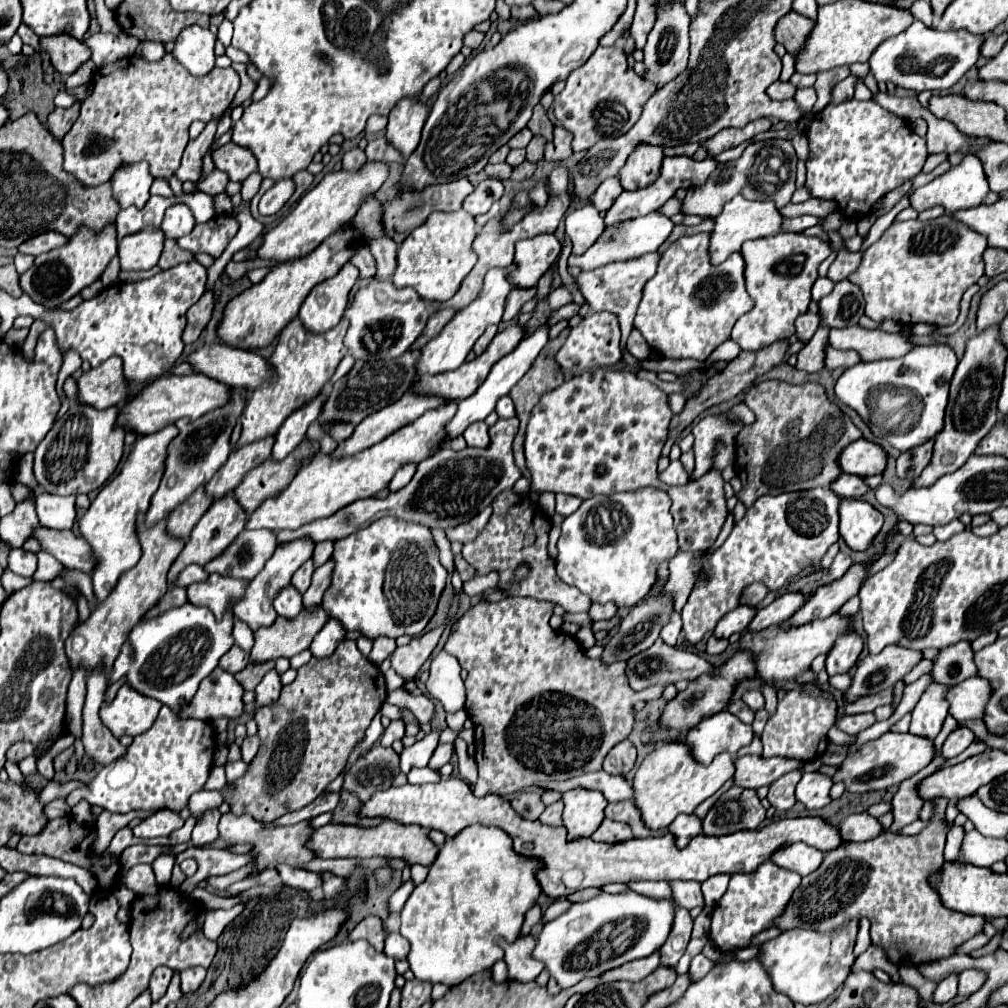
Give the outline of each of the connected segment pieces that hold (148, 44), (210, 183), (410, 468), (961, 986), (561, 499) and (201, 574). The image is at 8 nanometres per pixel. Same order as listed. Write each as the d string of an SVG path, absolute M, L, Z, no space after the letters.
M142 41L136 49L136 55L142 55L148 61L158 61L158 59L162 59L164 53L166 53L164 45L156 43L156 41Z
M212 171L212 173L208 173L208 175L196 185L196 189L202 191L202 193L208 193L208 195L218 195L218 193L224 191L226 183L228 183L226 173L222 173L222 171Z
M408 463L408 465L400 467L400 469L394 473L394 477L392 477L388 489L390 489L390 491L402 489L406 483L410 483L410 479L414 477L414 473L416 473L416 463Z
M964 969L958 973L958 995L970 997L986 983L986 973L980 969Z
M556 495L556 509L560 515L568 517L572 511L576 511L580 507L580 499L574 499L574 497L568 497L568 495Z
M190 565L190 567L182 569L182 573L178 575L178 579L176 579L174 585L178 585L178 587L188 587L190 583L194 583L194 581L202 581L202 579L206 579L206 577L208 577L208 573L206 573L202 567L198 567L198 565Z

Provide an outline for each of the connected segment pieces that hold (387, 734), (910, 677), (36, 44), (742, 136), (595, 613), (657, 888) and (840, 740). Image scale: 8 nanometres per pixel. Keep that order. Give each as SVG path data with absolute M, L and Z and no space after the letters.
M392 721L388 725L388 729L380 737L380 745L382 747L390 747L392 741L396 741L396 739L402 739L402 721Z
M920 661L916 667L914 667L914 671L910 671L908 675L906 675L906 679L902 679L906 685L910 685L910 683L914 683L916 679L920 679L922 675L926 675L928 671L930 671L930 667L932 667L932 661Z
M24 23L18 27L18 35L20 35L20 39L22 39L26 45L34 47L34 51L40 53L40 39L38 39L38 37L36 37Z
M758 119L758 121L748 123L742 129L722 129L714 137L702 141L700 145L708 151L708 155L718 155L718 153L722 153L722 151L726 151L730 147L738 147L740 143L752 139L756 133L768 131L770 127L772 127L772 123L768 119Z
M592 603L590 609L588 609L588 615L592 621L600 621L600 619L610 619L614 617L618 611L618 607L614 607L614 603L606 603L606 605L600 605L600 603Z
M632 881L626 885L628 889L638 891L640 895L650 895L654 899L670 899L670 885L666 881Z
M832 727L832 729L830 729L828 739L830 739L830 743L834 743L834 745L844 745L844 743L848 743L848 747L852 747L852 745L856 743L856 737L840 731L838 727Z

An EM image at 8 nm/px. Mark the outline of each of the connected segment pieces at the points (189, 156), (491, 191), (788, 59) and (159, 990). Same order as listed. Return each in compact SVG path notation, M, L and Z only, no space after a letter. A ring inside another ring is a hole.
M218 121L208 123L206 129L194 141L188 143L188 147L184 151L184 157L182 157L182 165L174 173L182 183L184 181L196 183L200 179L200 175L202 175L202 157L206 155L206 151L210 149L210 145L214 141L216 125L218 125Z
M486 179L482 181L472 195L468 195L462 203L462 207L472 213L472 215L480 215L480 213L486 213L494 201L498 201L504 193L504 185L502 181L498 179Z
M786 53L782 57L782 71L780 74L780 80L789 81L790 77L795 73L795 58Z
M158 967L158 969L152 973L150 985L148 985L150 995L152 995L152 1001L158 1001L158 999L166 993L166 989L168 989L168 985L170 985L170 979L172 979L172 973L174 973L174 971L170 971L168 967Z

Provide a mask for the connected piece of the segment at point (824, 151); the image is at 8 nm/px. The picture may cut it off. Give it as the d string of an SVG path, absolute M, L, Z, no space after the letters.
M850 99L846 103L828 105L826 109L814 115L814 119L810 121L810 127L806 129L806 137L808 137L810 157L806 161L806 185L804 187L810 191L810 197L836 201L838 211L850 217L848 221L870 215L874 203L882 199L888 191L900 187L904 181L916 177L922 171L924 161L928 157L926 141L912 131L910 123L882 109L872 99L870 101Z

